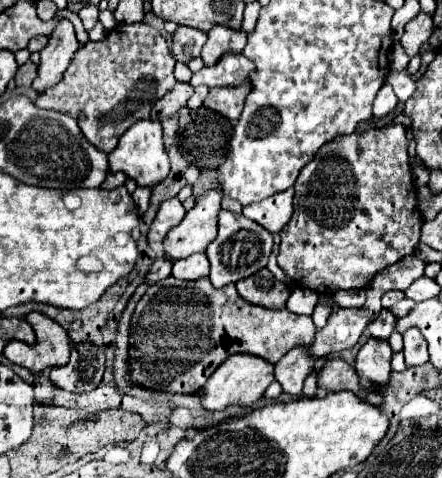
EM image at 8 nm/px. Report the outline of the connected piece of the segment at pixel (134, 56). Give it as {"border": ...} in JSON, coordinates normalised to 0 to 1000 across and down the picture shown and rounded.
{"border":[[[305,46],[305,50],[269,50],[260,54],[247,75],[229,88],[197,88],[188,92],[156,142],[147,146],[143,163],[88,192],[84,209],[75,213],[84,226],[106,226],[106,230],[129,230],[143,238],[156,238],[174,251],[188,285],[229,318],[251,318],[265,305],[265,293],[274,289],[274,280],[283,276],[283,268],[292,268],[301,259],[301,251],[319,251],[319,247],[337,247],[346,218],[396,176],[396,159],[391,159],[391,138],[396,126],[387,117],[387,105],[373,88],[373,79],[337,50],[328,46]]]}

